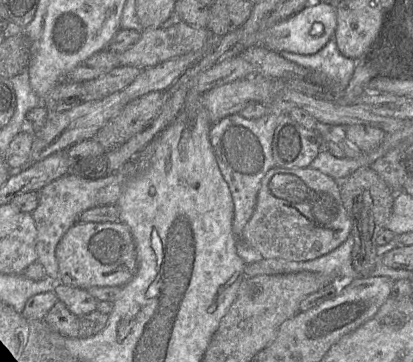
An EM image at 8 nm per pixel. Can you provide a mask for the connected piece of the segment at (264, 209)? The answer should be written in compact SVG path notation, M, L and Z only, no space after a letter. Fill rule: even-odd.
M272 167L262 178L254 212L243 228L240 240L258 251L264 259L304 262L326 255L351 235L351 220L343 205L339 183L312 167Z

